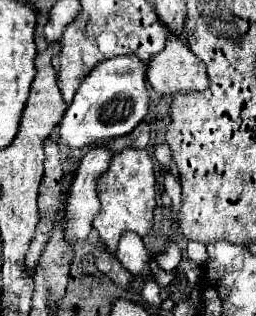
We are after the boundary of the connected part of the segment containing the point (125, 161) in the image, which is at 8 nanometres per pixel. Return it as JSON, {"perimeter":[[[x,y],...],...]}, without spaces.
{"perimeter":[[[125,148],[123,152],[115,154],[109,170],[101,174],[97,182],[97,196],[101,202],[101,210],[99,216],[93,218],[93,228],[99,232],[99,240],[107,248],[107,252],[115,254],[117,242],[123,232],[135,232],[141,238],[145,238],[153,226],[153,212],[157,206],[155,170],[147,150]]]}

